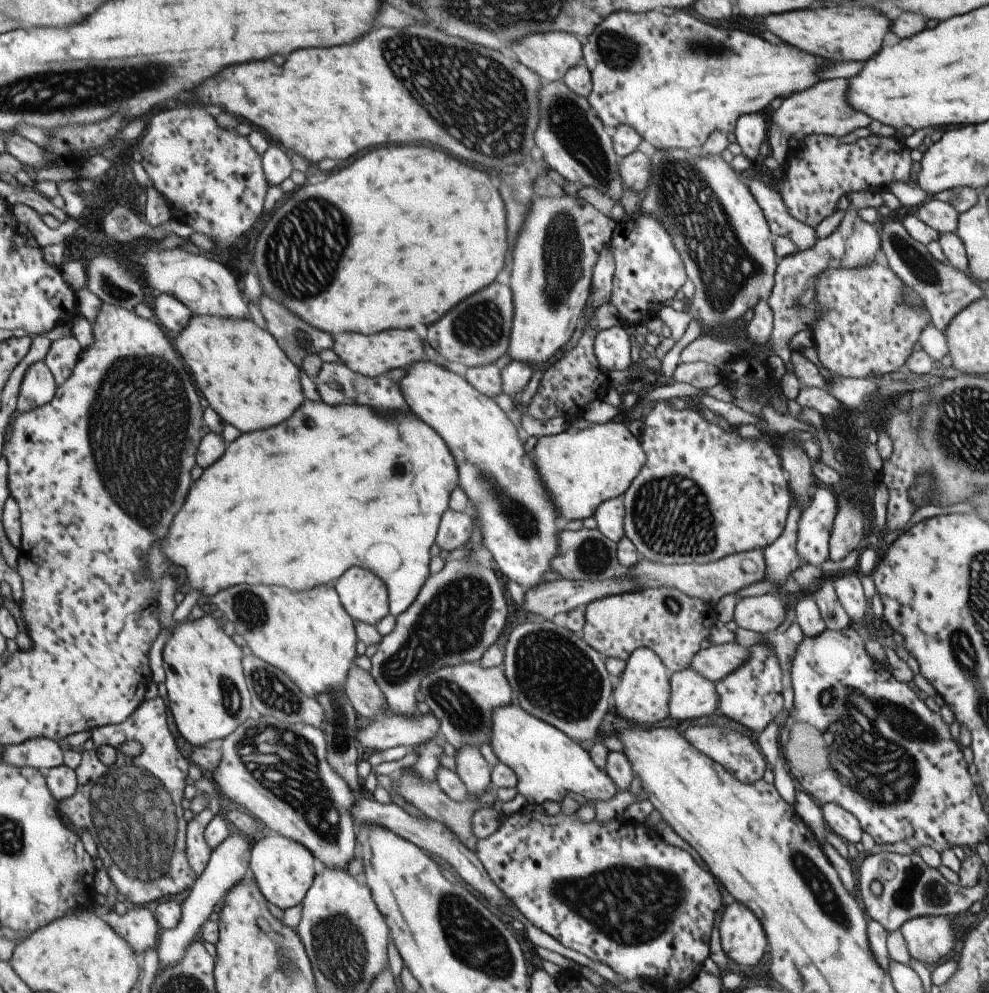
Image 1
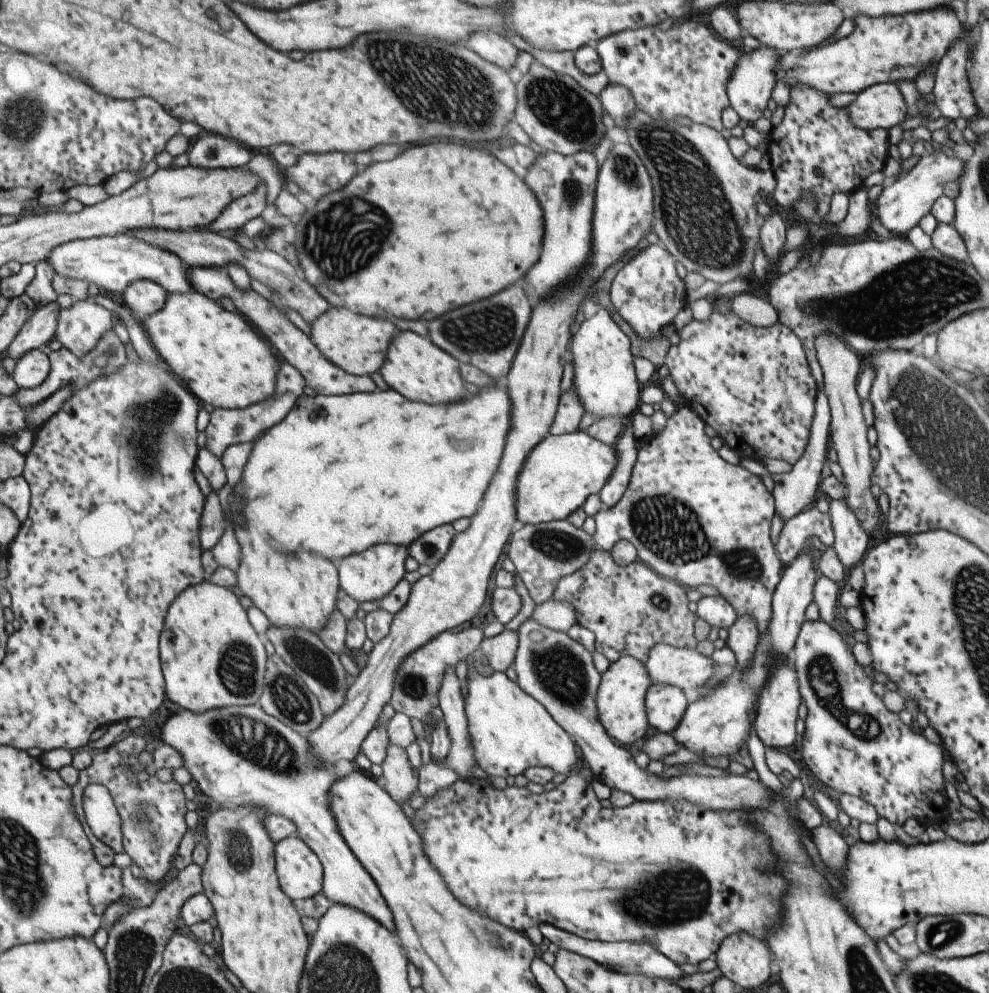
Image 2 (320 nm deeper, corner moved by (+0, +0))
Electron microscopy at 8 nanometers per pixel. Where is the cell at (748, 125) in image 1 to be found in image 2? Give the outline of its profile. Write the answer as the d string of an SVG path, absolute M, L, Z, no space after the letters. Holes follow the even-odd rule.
M771 47L745 49L743 54L739 55L738 62L735 63L734 70L731 71L727 79L728 104L735 110L738 117L748 122L749 125L761 117L763 110L765 110L765 104L769 100L776 83L776 68L779 58L780 56L775 54Z

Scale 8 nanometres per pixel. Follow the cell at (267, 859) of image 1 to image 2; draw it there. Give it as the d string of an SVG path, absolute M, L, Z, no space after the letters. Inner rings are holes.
M297 835L276 844L277 872L282 889L293 899L309 898L322 890L322 863Z

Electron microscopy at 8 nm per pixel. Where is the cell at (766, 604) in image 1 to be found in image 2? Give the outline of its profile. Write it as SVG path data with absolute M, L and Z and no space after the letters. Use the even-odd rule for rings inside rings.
M719 595L700 597L696 602L696 616L719 629L728 629L737 618L733 607Z

